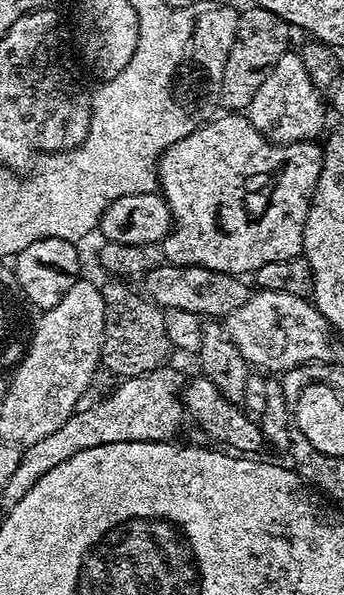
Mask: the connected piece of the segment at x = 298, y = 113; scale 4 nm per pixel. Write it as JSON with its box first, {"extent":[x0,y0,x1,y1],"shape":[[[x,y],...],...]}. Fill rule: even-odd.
{"extent":[248,50,327,144],"shape":[[[288,50],[282,55],[280,62],[272,66],[268,78],[264,78],[264,83],[260,85],[260,90],[256,90],[256,98],[252,98],[248,115],[258,133],[273,144],[314,140],[318,135],[321,137],[327,127],[327,109],[323,97],[321,100],[318,96],[321,96],[320,89],[312,82],[312,78],[308,78],[308,70],[304,70],[304,62],[300,62],[297,51]]]}

